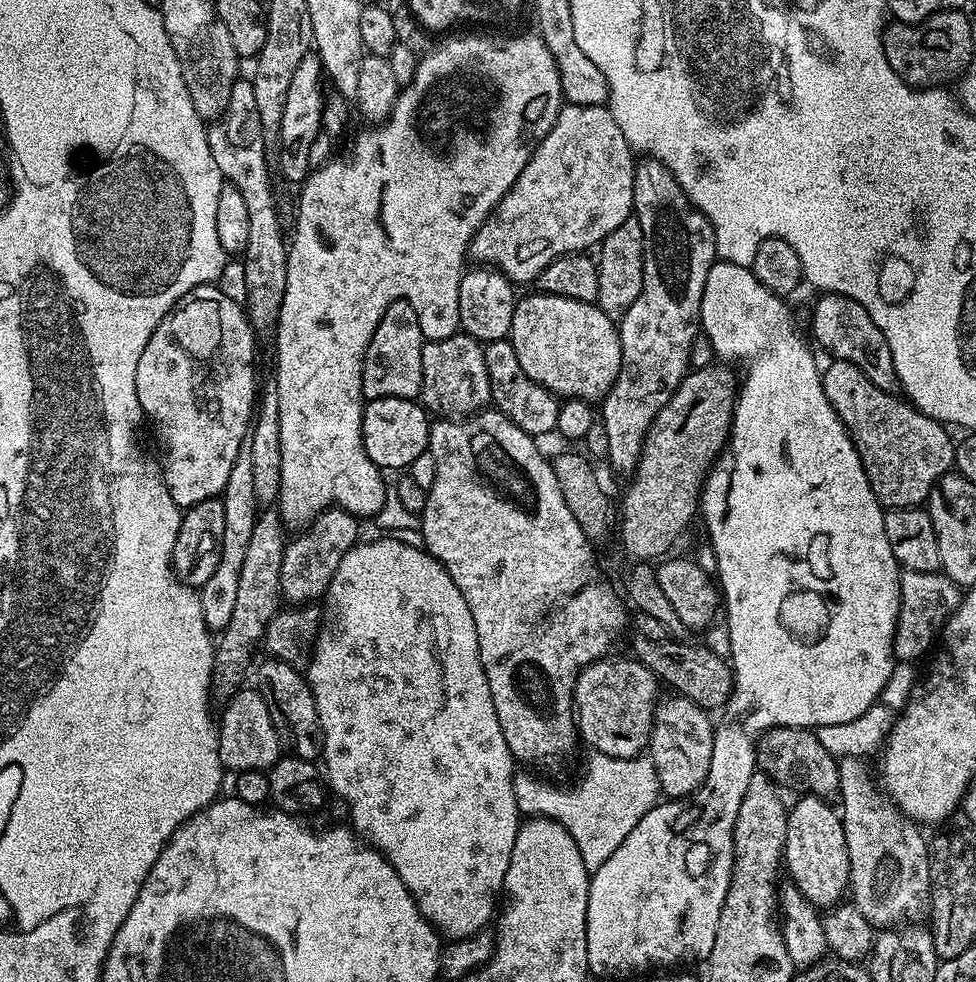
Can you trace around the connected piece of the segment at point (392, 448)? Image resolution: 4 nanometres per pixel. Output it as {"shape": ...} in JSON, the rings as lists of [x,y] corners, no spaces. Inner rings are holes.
{"shape":[[[378,398],[369,400],[364,405],[362,414],[362,442],[370,462],[374,462],[377,468],[387,470],[387,468],[407,469],[408,465],[418,458],[428,448],[428,433],[430,431],[430,416],[427,411],[416,400],[403,400],[402,398]]]}

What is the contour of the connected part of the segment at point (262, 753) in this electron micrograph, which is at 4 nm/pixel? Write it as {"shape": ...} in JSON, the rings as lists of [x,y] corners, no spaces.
{"shape":[[[252,686],[237,690],[232,699],[223,705],[224,713],[218,716],[218,751],[220,763],[233,773],[248,769],[265,771],[273,766],[282,754],[277,731],[270,721],[265,700]]]}

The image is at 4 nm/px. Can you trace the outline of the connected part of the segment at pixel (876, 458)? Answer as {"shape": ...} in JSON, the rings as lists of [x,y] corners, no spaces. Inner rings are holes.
{"shape":[[[832,360],[829,365],[829,368],[825,367],[822,372],[824,393],[834,414],[847,430],[848,437],[854,442],[858,458],[866,470],[866,478],[881,505],[885,509],[923,505],[937,480],[948,475],[956,459],[954,440],[948,437],[949,429],[933,416],[927,416],[907,399],[874,386],[874,382],[870,382],[870,378],[866,378],[866,374],[858,370],[858,366],[845,360]]]}

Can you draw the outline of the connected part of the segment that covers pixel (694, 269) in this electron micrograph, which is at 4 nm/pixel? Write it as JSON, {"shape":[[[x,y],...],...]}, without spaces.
{"shape":[[[651,158],[637,159],[635,165],[632,207],[634,218],[642,226],[642,234],[646,237],[644,281],[638,294],[638,302],[634,302],[634,306],[630,306],[630,310],[626,310],[624,317],[618,321],[622,362],[614,386],[602,401],[602,423],[606,438],[610,438],[610,450],[606,460],[614,467],[621,468],[625,474],[635,469],[640,460],[644,436],[650,430],[654,418],[660,413],[662,406],[670,402],[670,398],[690,371],[688,359],[692,356],[692,343],[696,340],[696,332],[698,336],[701,331],[700,307],[702,290],[706,286],[706,274],[710,274],[713,264],[718,260],[712,223],[692,205],[685,185],[676,181],[672,169],[666,167],[664,161]]]}

